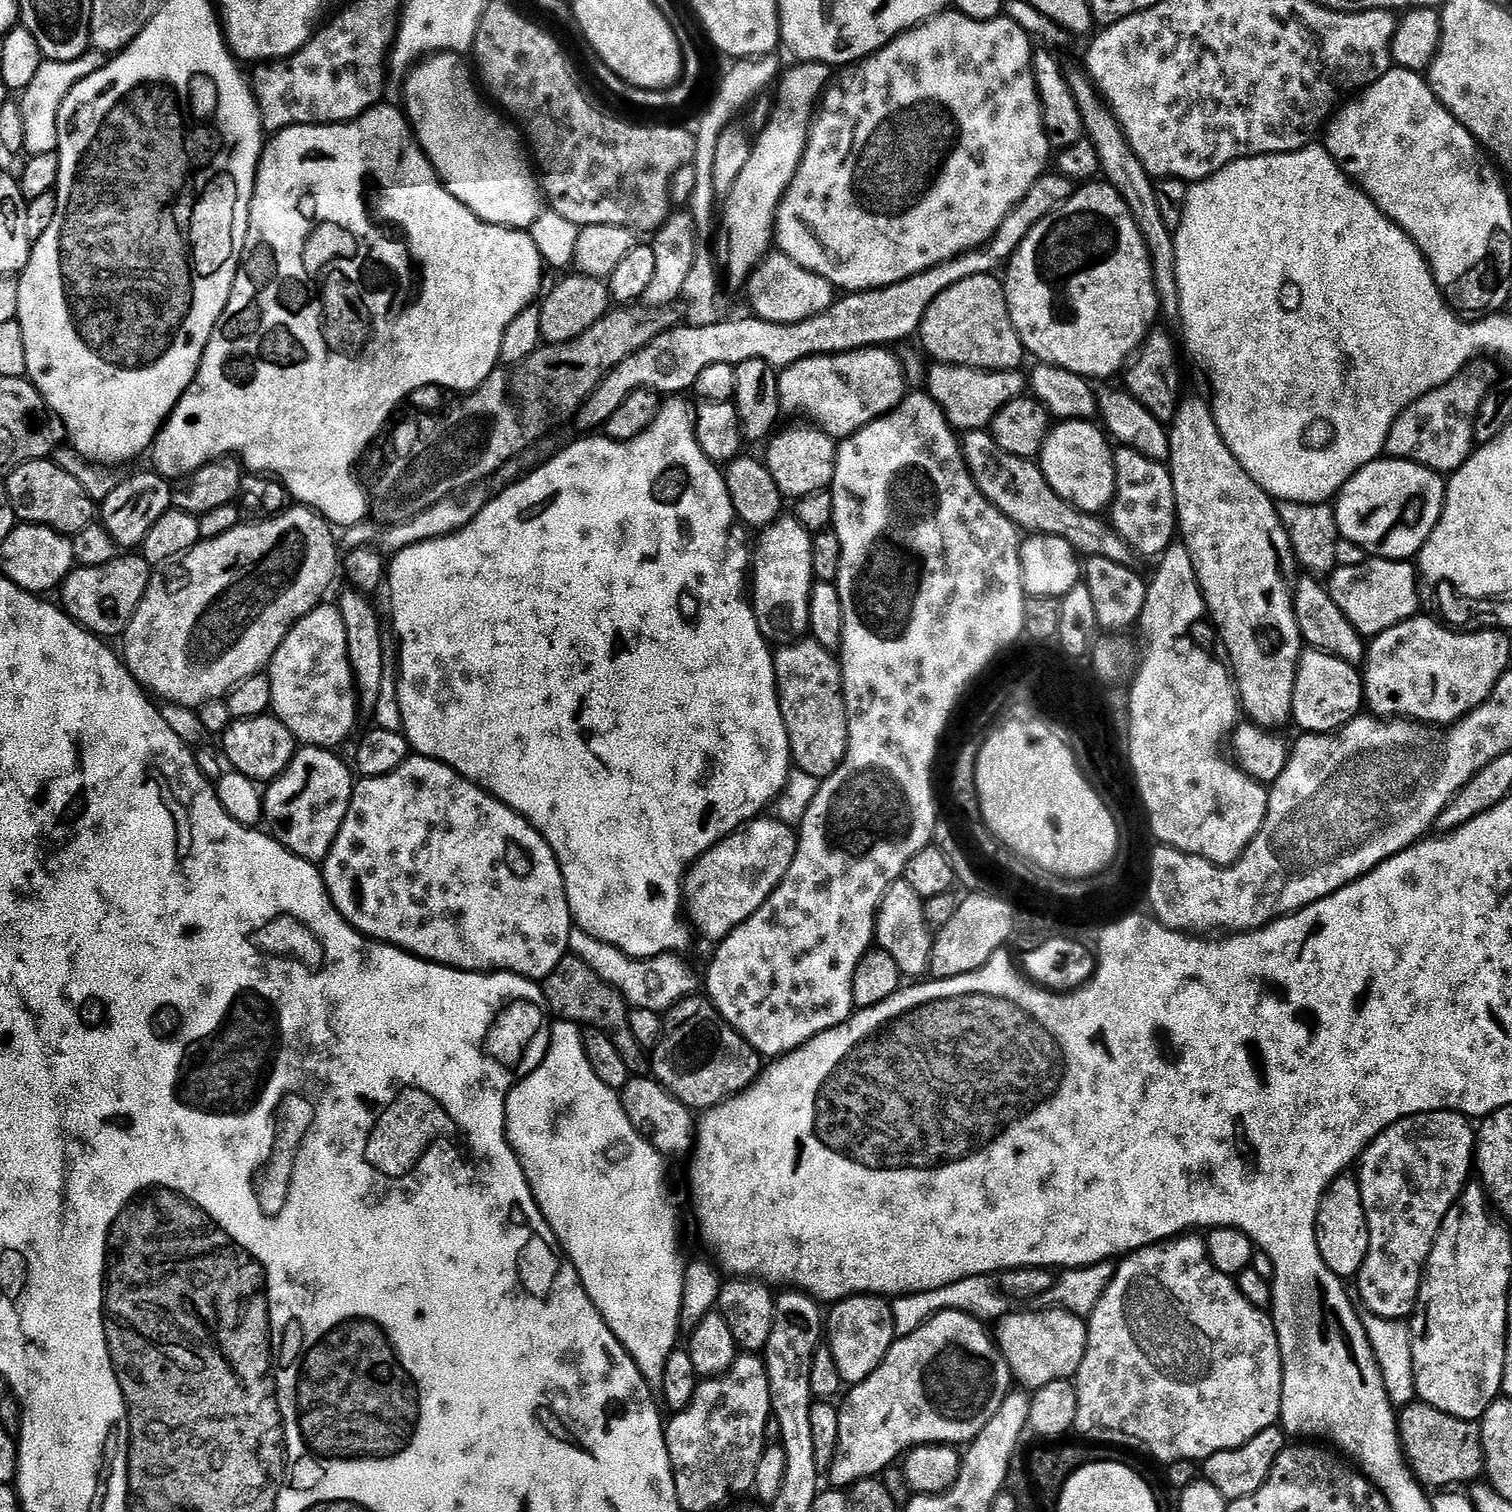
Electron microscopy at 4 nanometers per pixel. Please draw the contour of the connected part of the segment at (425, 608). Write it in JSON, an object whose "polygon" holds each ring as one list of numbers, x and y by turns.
{"polygon":[[684,398,665,399,652,425,633,440,609,440,600,434,585,436,588,436,585,440,576,440,561,452,559,449,539,468,533,468,523,478,509,483,505,492,493,495,478,514,478,518,474,518,474,522,470,522,462,530,451,532,449,536,442,536,438,540,423,540,421,544,403,548,401,552,395,553,393,560,396,561,393,564,391,561,386,568,386,592,388,588,389,594,392,595,392,624,396,627,397,638,400,639,396,689,404,723,402,731,408,740,409,749,417,756,425,756,450,766,458,774,466,777,471,784,478,785,494,799,501,800,507,808,517,812,523,820,530,822,530,826,534,826,534,830,542,834,550,850,554,850,556,861,562,870,566,898,575,927,586,930,586,934,622,950,627,956,648,960,652,956,684,954,687,950,692,936,688,933,688,924,684,921,686,916,682,909,686,904,686,877,692,865,698,857,710,851,719,840,725,840,733,832,740,831,749,820,757,819,763,813,760,811,767,804,769,807,780,795,788,781,788,773,793,771,794,765,786,722,782,718,780,709,780,696,776,692,774,652,758,626,758,618,754,614,750,599,750,544,748,548,747,536,749,533,736,516,735,508,731,504,725,473,712,463,711,458,702,450,702,446,698,446,694,412,690,404,688,408]]}

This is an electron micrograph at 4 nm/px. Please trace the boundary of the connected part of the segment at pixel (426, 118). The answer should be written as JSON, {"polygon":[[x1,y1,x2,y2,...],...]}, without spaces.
{"polygon":[[451,52,432,54,421,59,403,77,402,111,412,126,416,143,428,156,450,195,458,198,458,202,466,205,478,219,486,221,487,224,497,224,503,228,531,229,533,222,546,208,537,169,529,153,522,147,521,133,495,107,492,109,484,105,485,97,478,91,473,69,469,65,468,69,460,60,463,59]]}

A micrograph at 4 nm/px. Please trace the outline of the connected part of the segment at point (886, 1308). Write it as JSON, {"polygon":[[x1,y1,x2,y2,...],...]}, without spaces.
{"polygon":[[847,1296,831,1305,832,1313,826,1316,826,1347,838,1362,838,1374,845,1385,861,1384,886,1358,892,1341,897,1339,894,1330,891,1303,883,1296]]}

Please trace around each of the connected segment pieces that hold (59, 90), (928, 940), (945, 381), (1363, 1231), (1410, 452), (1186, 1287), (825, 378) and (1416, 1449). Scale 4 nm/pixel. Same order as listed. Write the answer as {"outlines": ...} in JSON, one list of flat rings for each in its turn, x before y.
{"outlines":[[[89,50,84,55,74,58,70,62,58,62,57,60,44,60,38,66,38,74,34,74,30,86,26,86,18,103,22,110,22,127,26,129,26,138,24,139,24,152,28,156,37,156,47,152,56,152,56,143,58,142,58,110,78,82,90,74,94,74,106,63,105,57,95,50]],[[903,878,896,880,888,887,884,895,884,901,880,904,880,910,876,914,876,938,875,943,882,950,886,950,886,954,890,954,890,958,894,958,894,962,898,962,898,970,901,977,916,976,912,978,920,978,923,972,927,973,932,966,932,941,934,939,933,929,929,928,926,922,926,914,924,913,924,901,920,899,918,894,914,894,914,889]],[[939,362,931,365,928,372,928,385,926,391,934,398,934,402,944,412,953,429,961,433,978,432,987,429,992,419,1010,402,1025,395,1026,376,1023,371,1015,372,987,372,977,368,967,368,957,364,942,364]],[[1355,1175,1340,1176,1326,1190,1316,1215,1316,1241,1318,1254,1322,1254,1322,1262,1326,1262,1332,1273,1341,1278,1359,1277,1362,1262,1366,1262,1370,1250,1370,1230,1362,1206,1360,1181]],[[1473,362,1450,382,1430,390,1414,402,1394,422,1388,435,1387,455,1394,460,1413,460,1431,472,1451,474,1468,461,1474,451,1476,415,1482,398,1493,387,1492,368,1488,362]],[[1181,1234,1162,1244,1153,1244,1151,1248,1141,1248,1119,1261,1114,1278,1102,1294,1098,1306,1094,1306,1092,1315,1087,1317,1088,1349,1082,1358,1082,1366,1076,1371,1074,1383,1078,1394,1078,1414,1075,1431,1081,1432,1083,1439,1100,1444,1121,1444,1124,1448,1137,1448,1140,1452,1149,1452,1164,1466,1179,1460,1203,1462,1222,1450,1230,1450,1250,1442,1262,1430,1277,1427,1282,1410,1282,1354,1278,1346,1276,1324,1271,1315,1263,1308,1250,1306,1238,1290,1233,1277,1214,1270,1208,1260,1203,1239,1196,1234]],[[887,347,862,348,858,352,843,352,837,356,811,356,802,358,794,366,783,369,779,373,780,407,785,413,801,412,801,417,807,418,815,427,820,428,827,436,839,442,847,436,853,436,870,422,882,418,888,412,893,412,909,395,908,380,904,377,904,368,895,356,895,351]],[[1423,1402,1404,1405,1398,1412,1398,1433,1403,1458,1412,1475,1428,1490,1444,1490,1447,1484,1468,1484,1485,1475,1480,1425,1475,1420,1454,1418]]]}

